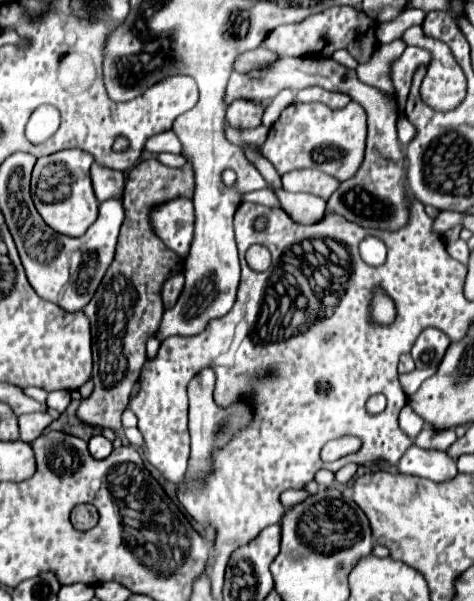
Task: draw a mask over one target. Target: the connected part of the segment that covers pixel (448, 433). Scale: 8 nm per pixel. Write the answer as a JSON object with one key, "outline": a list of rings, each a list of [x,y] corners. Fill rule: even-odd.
{"outline":[[[425,426],[419,436],[415,438],[415,446],[423,448],[423,450],[443,450],[453,444],[457,440],[455,432],[453,430],[433,430],[431,426]]]}

